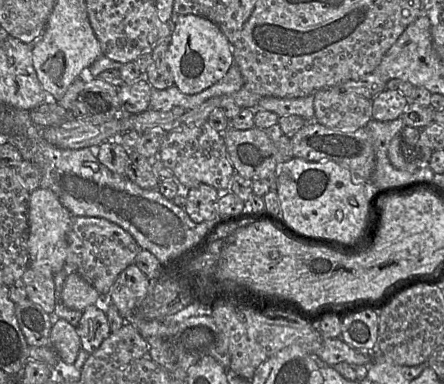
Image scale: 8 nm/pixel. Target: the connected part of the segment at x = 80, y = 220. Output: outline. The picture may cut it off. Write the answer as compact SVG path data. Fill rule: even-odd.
M73 216L68 231L66 266L79 273L99 294L110 292L119 274L135 262L140 247L133 236L104 218Z

